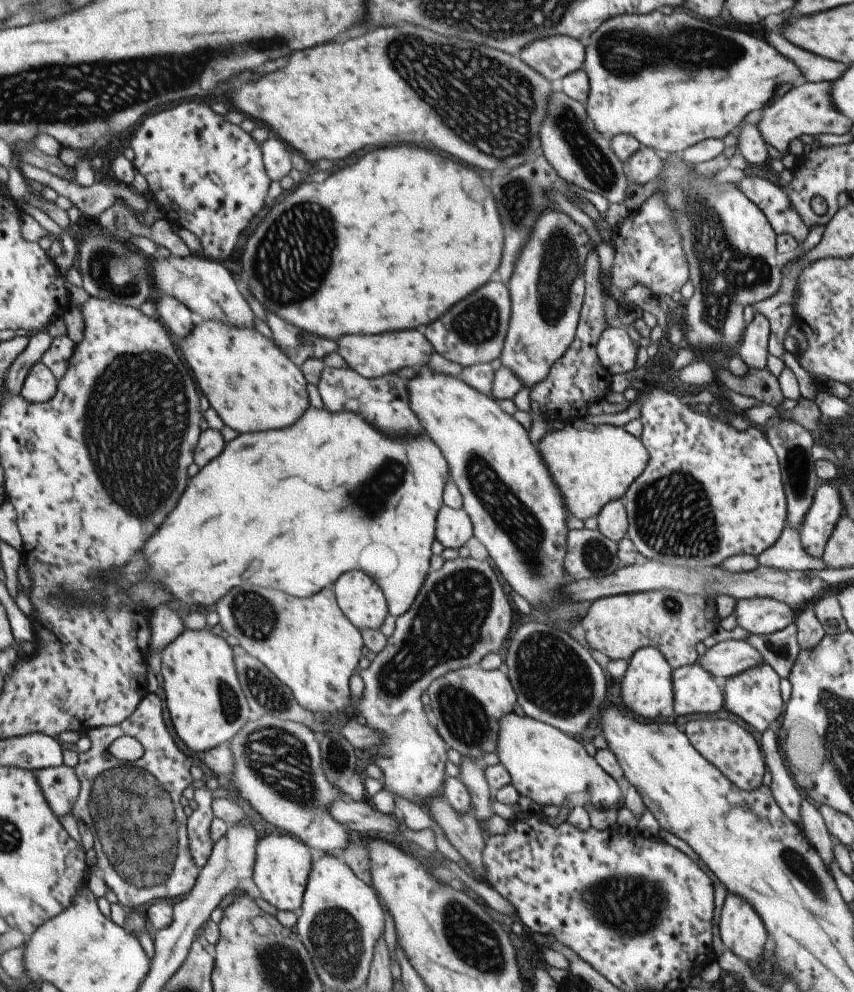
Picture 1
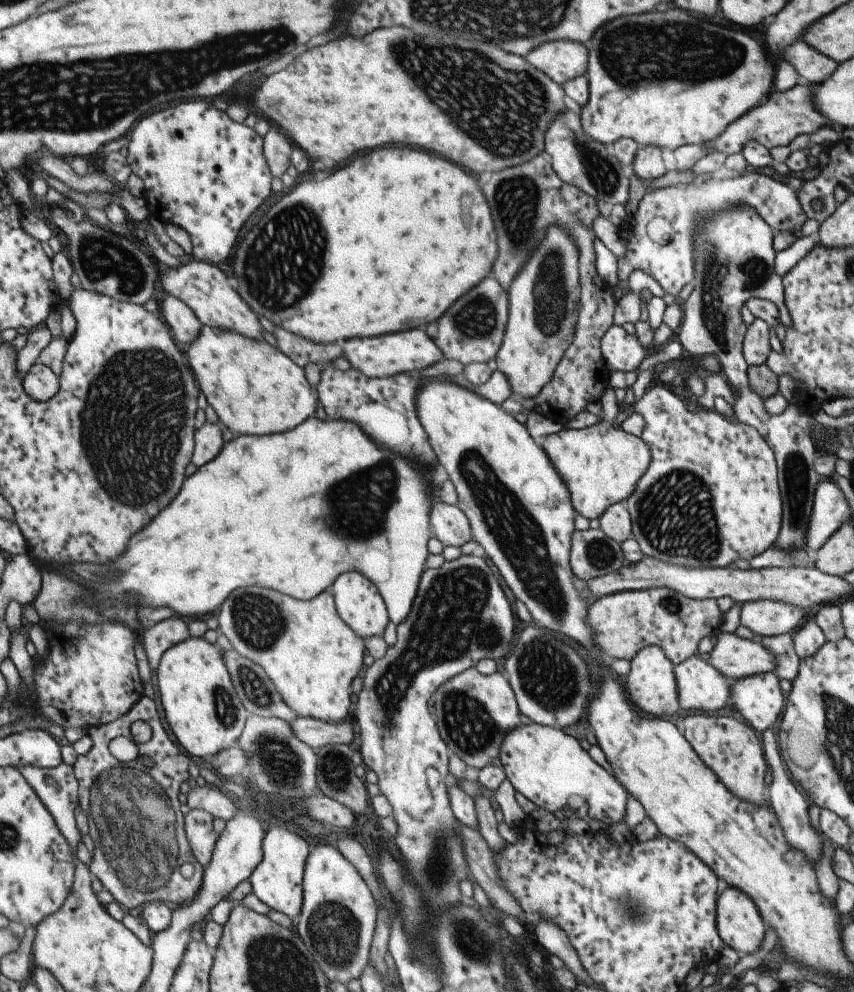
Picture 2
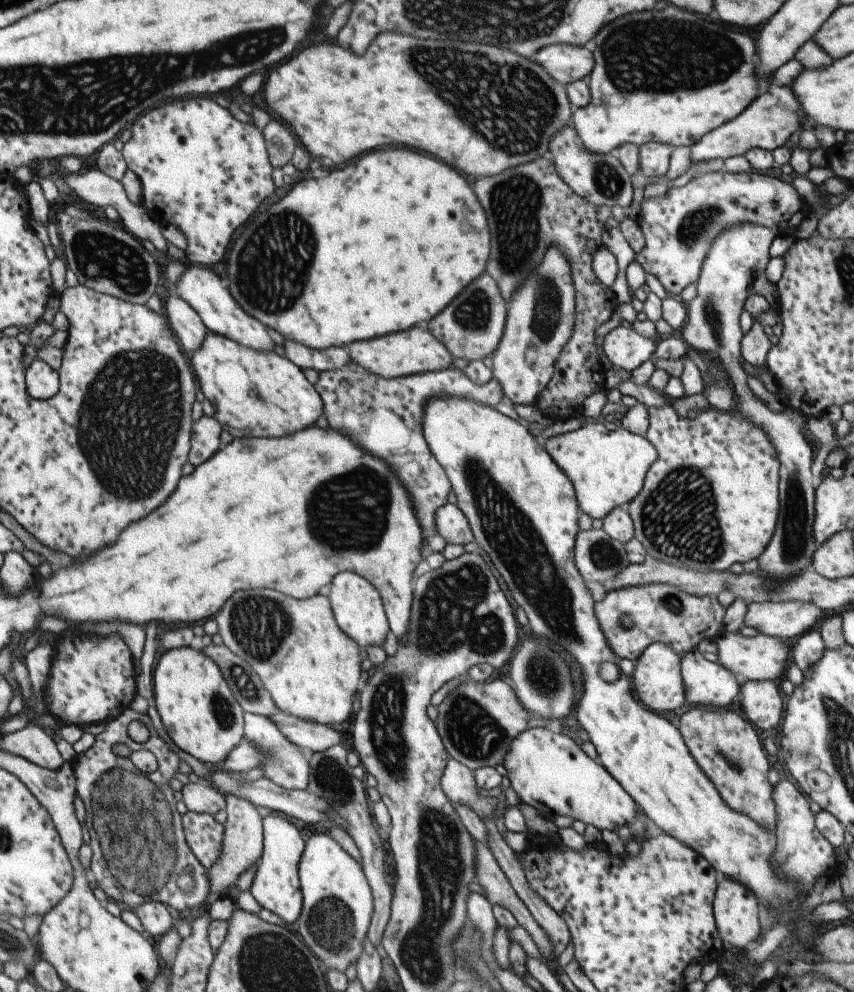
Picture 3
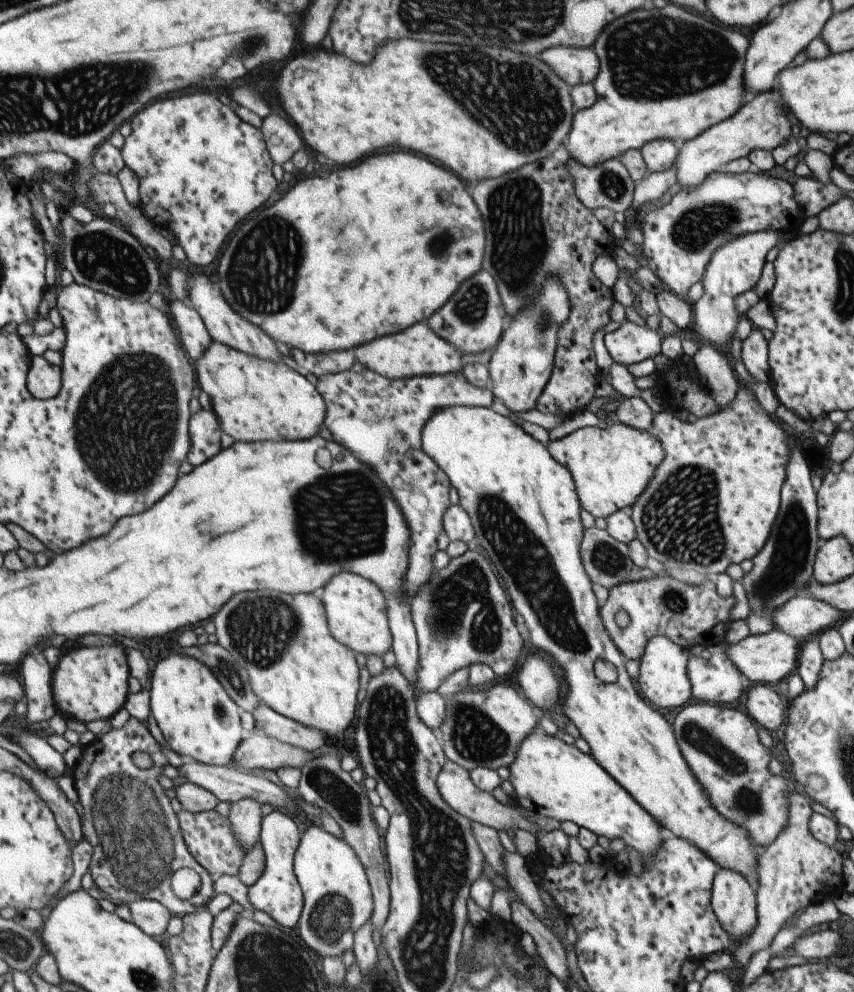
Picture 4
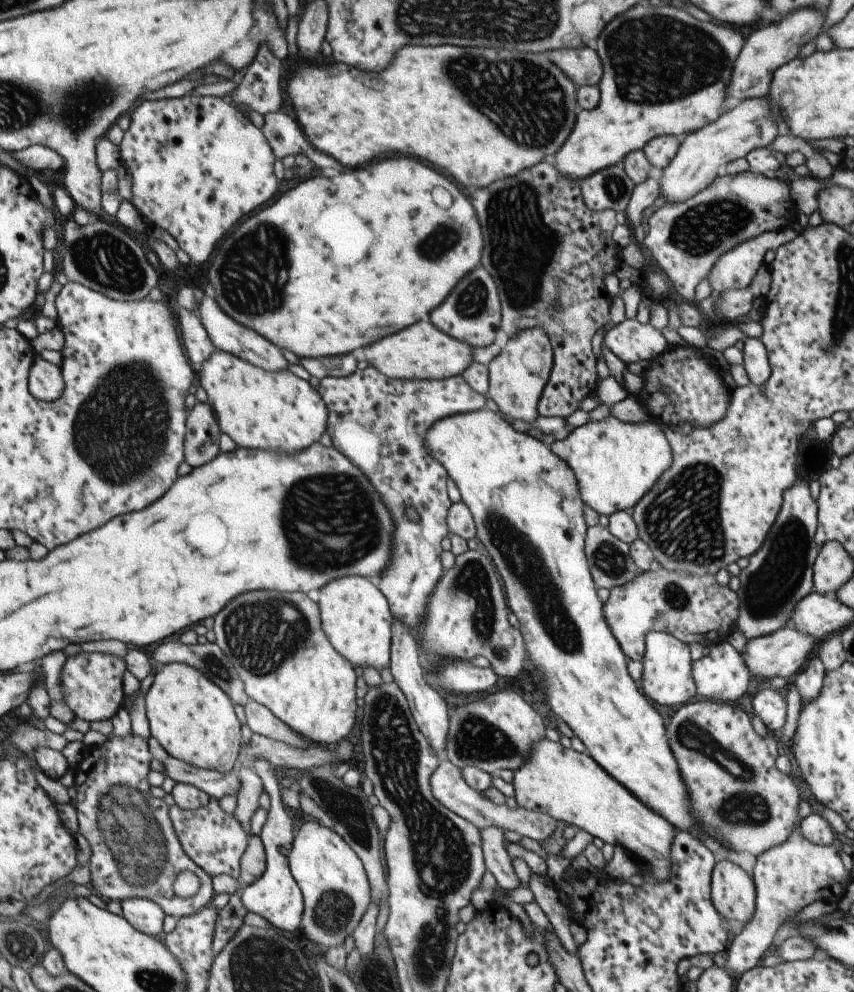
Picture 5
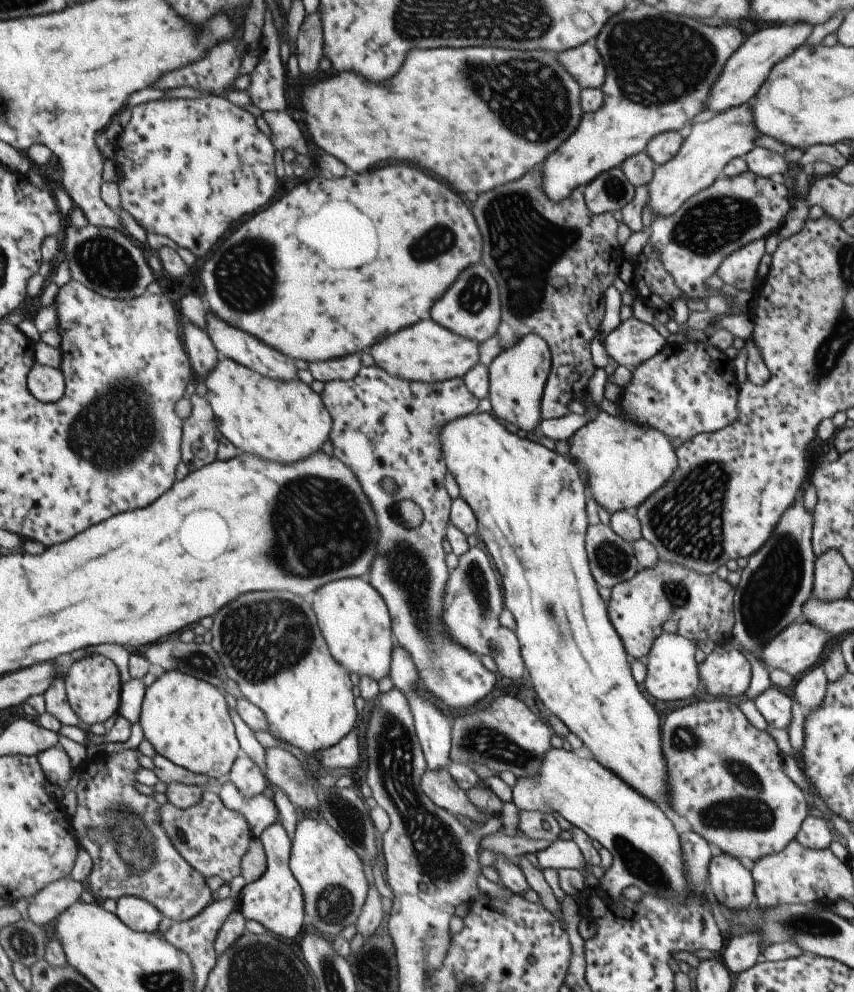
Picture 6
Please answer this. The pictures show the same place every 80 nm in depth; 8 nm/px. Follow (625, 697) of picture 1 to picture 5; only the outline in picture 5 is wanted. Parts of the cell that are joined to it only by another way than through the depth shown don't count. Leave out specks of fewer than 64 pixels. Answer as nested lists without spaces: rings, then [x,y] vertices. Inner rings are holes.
[[[649,632],[644,640],[644,652],[641,656],[641,690],[651,702],[661,706],[677,706],[689,703],[696,694],[691,676],[691,658],[689,648],[674,636],[664,632]]]

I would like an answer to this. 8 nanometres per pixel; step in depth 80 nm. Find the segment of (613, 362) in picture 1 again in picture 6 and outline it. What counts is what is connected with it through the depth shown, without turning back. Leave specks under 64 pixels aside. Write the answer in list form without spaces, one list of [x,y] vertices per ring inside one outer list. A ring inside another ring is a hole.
[[[630,317],[606,334],[603,347],[615,364],[632,369],[657,354],[665,343],[651,324]]]

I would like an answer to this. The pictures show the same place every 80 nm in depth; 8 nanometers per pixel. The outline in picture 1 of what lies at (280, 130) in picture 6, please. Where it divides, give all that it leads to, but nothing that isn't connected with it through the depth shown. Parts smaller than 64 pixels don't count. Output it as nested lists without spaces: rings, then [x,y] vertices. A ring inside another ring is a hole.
[[[274,133],[271,134],[271,138],[263,144],[262,152],[265,167],[272,182],[283,180],[283,178],[293,170],[294,167],[287,144],[285,144],[283,140],[275,138]]]

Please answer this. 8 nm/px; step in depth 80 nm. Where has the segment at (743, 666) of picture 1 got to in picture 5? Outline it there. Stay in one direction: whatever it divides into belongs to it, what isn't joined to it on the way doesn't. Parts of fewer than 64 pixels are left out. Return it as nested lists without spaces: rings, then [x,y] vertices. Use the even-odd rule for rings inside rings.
[[[787,624],[771,634],[747,639],[745,650],[739,654],[749,671],[750,678],[757,676],[758,679],[767,681],[775,676],[783,676],[789,681],[815,653],[817,644],[817,639],[801,634]]]

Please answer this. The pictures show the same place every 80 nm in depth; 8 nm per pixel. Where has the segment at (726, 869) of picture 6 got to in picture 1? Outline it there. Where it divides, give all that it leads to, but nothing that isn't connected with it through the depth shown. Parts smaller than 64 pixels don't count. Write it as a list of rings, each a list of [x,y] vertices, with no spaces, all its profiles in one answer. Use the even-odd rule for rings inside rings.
[[[727,893],[721,906],[717,930],[724,949],[743,961],[757,962],[765,944],[765,930],[757,914],[743,898]]]

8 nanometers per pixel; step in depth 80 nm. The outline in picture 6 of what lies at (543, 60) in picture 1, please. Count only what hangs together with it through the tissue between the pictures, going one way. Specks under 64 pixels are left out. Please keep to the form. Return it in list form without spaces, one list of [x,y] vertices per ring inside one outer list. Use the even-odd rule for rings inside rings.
[[[587,43],[559,52],[555,58],[575,80],[580,88],[599,89],[605,80],[602,56],[596,47]]]

